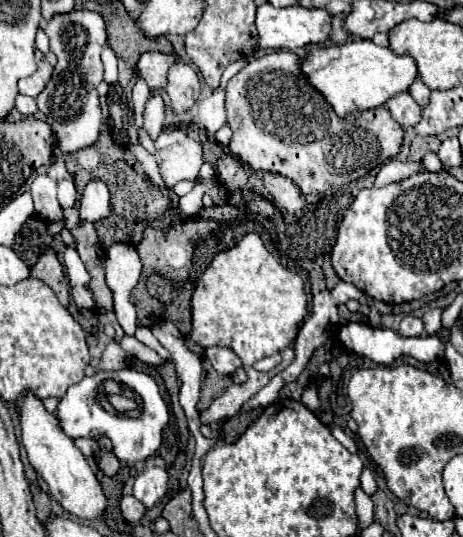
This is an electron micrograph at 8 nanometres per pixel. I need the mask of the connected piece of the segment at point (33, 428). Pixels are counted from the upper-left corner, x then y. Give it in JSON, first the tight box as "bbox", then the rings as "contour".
{"bbox":[17,392,107,520],"contour":[[[25,392],[25,396],[17,402],[19,408],[19,420],[21,420],[21,442],[27,450],[27,458],[31,466],[41,474],[41,478],[47,482],[51,496],[73,516],[81,520],[95,520],[103,516],[107,508],[107,498],[103,494],[103,488],[89,468],[85,456],[81,450],[73,444],[65,432],[61,432],[61,426],[57,424],[57,416],[49,414],[43,408],[43,402],[37,400],[31,392]]]}

